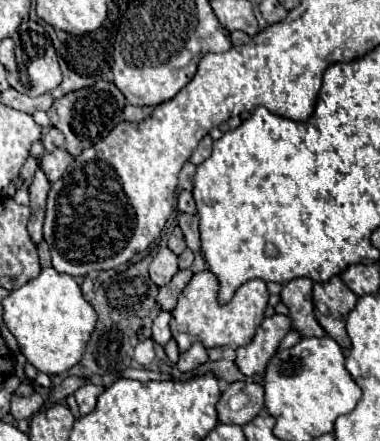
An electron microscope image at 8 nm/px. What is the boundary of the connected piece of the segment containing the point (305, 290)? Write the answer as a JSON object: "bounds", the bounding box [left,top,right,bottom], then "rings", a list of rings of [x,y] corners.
{"bounds":[281,279,327,337],"rings":[[[293,279],[283,285],[281,289],[281,301],[289,309],[289,319],[291,327],[299,331],[301,337],[325,337],[327,333],[319,325],[315,317],[315,307],[311,299],[311,289],[313,281],[311,279]]]}

